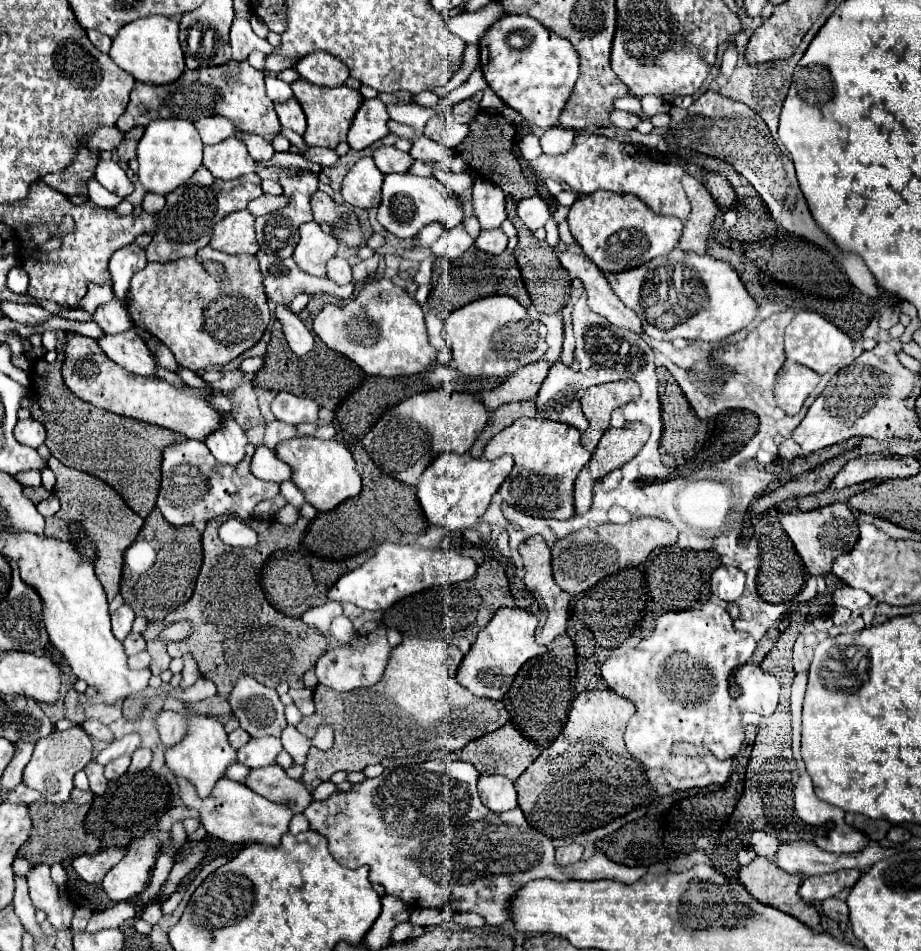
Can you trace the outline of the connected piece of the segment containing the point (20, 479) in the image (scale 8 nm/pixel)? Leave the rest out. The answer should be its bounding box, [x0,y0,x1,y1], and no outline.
[14,472,40,486]

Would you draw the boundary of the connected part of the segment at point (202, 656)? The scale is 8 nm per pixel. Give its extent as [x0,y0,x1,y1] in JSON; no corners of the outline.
[144,516,328,716]

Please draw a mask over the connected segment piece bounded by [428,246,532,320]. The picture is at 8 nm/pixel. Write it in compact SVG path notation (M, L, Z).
M472 246L464 256L460 256L454 262L448 262L448 268L438 278L436 286L430 290L428 304L430 304L430 310L440 320L444 320L450 312L466 306L466 304L470 304L470 302L474 302L478 298L486 298L486 296L494 296L494 294L512 296L524 308L530 308L530 304L532 304L530 298L528 298L528 294L526 294L526 288L524 288L518 264L516 264L516 260L514 260L514 256L512 256L510 250L502 252L500 256L494 256L494 254L480 252L478 248Z

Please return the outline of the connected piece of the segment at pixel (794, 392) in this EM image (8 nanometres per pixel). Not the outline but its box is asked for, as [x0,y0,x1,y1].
[774,360,820,414]

